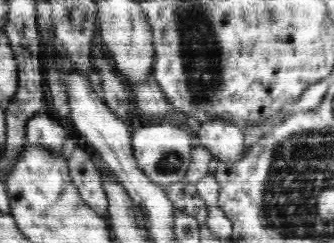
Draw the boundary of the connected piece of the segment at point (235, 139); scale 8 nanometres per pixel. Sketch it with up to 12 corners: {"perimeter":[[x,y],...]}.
{"perimeter":[[201,123],[197,143],[237,162],[248,146],[237,125]]}

